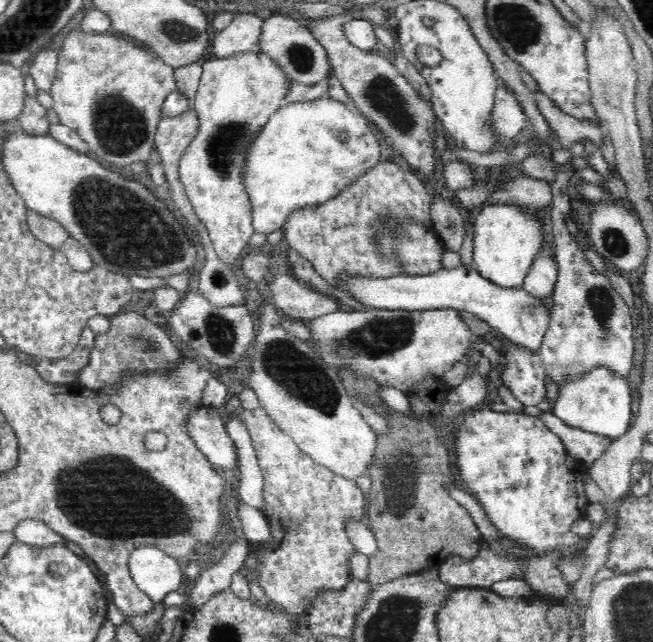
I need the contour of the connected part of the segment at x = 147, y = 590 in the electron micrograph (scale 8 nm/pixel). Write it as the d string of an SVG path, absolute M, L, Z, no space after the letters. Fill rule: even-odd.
M142 545L131 551L128 570L138 590L148 595L153 602L163 602L168 592L176 591L182 585L182 572L178 560L155 546Z

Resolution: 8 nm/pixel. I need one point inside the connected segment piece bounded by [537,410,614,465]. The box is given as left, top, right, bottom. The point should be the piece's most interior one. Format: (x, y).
(586, 446)

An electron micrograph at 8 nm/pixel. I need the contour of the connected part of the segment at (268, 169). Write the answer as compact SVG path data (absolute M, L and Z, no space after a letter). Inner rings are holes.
M332 97L283 104L254 136L244 162L242 179L252 203L252 226L255 232L268 235L282 229L294 211L333 199L352 184L354 179L376 167L380 162L380 147L375 131L376 128L366 117L346 108L344 103Z

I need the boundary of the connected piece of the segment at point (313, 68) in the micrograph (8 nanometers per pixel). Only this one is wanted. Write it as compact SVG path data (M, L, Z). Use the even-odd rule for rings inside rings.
M278 8L274 9L269 18L262 23L260 38L260 53L267 54L281 65L289 80L310 86L332 74L326 50L305 27L299 16L283 15Z

